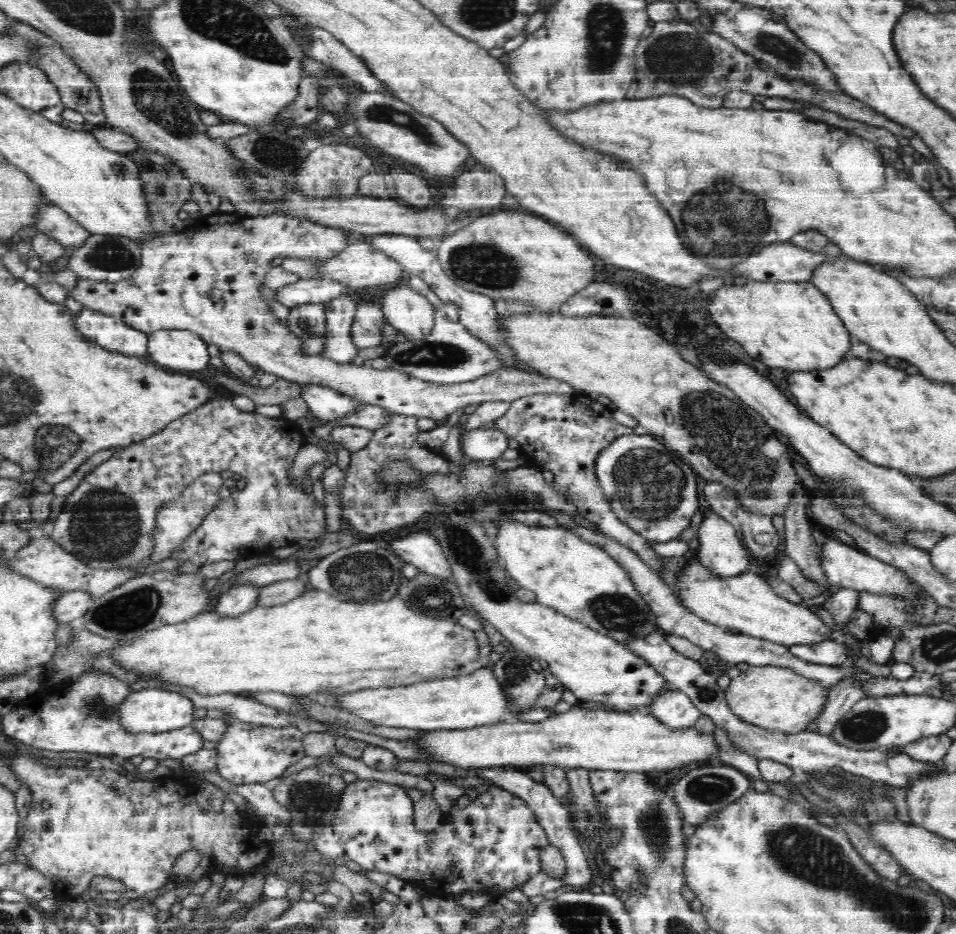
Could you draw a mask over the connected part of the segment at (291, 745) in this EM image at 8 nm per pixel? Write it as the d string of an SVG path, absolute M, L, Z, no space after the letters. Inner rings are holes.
M237 723L230 726L228 734L217 743L220 753L219 774L231 784L265 783L270 785L284 771L306 757L302 742L302 728L298 724L286 727L272 727L258 723Z

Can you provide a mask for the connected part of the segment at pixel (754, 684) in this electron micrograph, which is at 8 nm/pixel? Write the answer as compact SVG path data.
M778 665L750 666L731 680L725 694L730 709L742 721L789 734L807 731L812 722L818 724L830 702L829 684L810 678L793 667Z

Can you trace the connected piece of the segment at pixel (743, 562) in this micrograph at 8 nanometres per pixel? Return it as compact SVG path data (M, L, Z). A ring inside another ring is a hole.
M710 510L704 512L699 528L696 557L706 572L718 579L740 577L749 571L751 563L746 546L736 537L736 529Z

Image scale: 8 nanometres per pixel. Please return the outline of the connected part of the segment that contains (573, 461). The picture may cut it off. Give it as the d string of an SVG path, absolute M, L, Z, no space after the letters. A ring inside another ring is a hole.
M576 393L573 395L534 395L533 397L512 401L508 412L505 412L500 418L494 420L494 426L496 429L503 430L509 439L512 438L514 442L518 442L520 457L527 461L527 466L533 466L537 470L540 470L540 472L548 470L548 472L554 474L555 478L552 486L558 493L564 496L566 502L572 504L572 506L576 506L577 513L584 520L596 524L606 536L615 538L622 546L634 551L638 555L638 558L642 560L642 564L646 565L646 568L650 569L650 572L658 574L658 577L662 579L662 576L666 574L664 560L668 557L660 556L652 548L647 538L644 538L642 534L630 528L630 525L622 522L622 519L617 517L617 514L611 507L609 498L602 489L597 475L597 460L600 458L602 452L608 449L620 437L634 434L634 428L619 424L614 419L613 410L608 405L591 399L585 393Z

